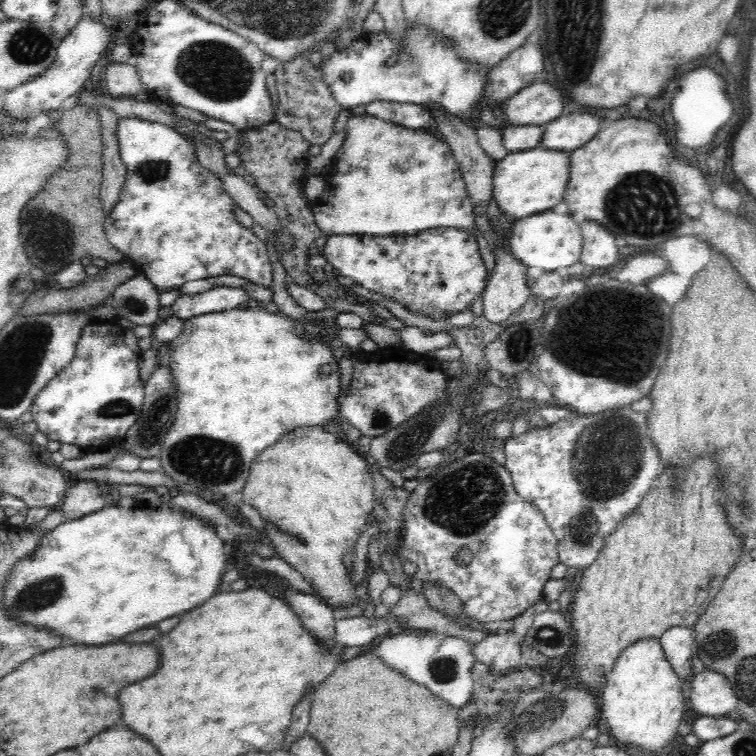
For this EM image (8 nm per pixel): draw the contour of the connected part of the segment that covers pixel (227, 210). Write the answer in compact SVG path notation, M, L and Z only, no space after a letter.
M133 118L118 119L116 138L120 159L125 165L125 182L120 194L117 196L116 204L113 205L114 208L106 214L103 230L110 244L123 253L122 260L120 260L121 262L128 260L132 268L135 270L138 268L136 275L144 275L148 281L156 287L158 294L169 292L169 290L178 290L186 282L202 280L202 278L214 278L214 276L224 276L224 274L240 276L240 278L246 278L246 280L252 284L262 285L272 290L274 279L272 262L268 258L269 243L260 241L250 229L244 228L240 222L236 220L234 214L235 202L231 199L231 196L223 190L222 182L214 177L212 172L200 165L199 158L196 157L196 150L194 150L190 141L186 140L178 131L162 123Z

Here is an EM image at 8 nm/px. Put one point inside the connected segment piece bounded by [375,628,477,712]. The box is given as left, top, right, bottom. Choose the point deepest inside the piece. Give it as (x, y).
(443, 664)

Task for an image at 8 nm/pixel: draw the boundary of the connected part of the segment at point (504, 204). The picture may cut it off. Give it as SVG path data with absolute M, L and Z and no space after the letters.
M542 144L537 148L509 153L494 164L492 196L501 212L518 221L539 215L560 204L569 180L570 158L564 152L548 150Z

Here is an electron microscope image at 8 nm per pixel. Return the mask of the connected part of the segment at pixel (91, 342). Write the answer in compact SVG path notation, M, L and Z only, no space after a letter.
M114 320L108 322L92 322L84 325L80 331L80 338L75 348L75 355L73 356L70 364L64 366L60 369L60 372L57 372L55 377L52 377L52 380L38 392L34 402L31 404L31 414L33 416L33 421L38 425L39 432L42 432L48 440L58 440L61 444L78 444L81 447L87 446L96 446L96 448L103 449L108 444L114 446L114 444L120 445L128 430L135 424L136 420L142 412L142 406L144 402L144 388L145 383L140 379L140 371L138 370L138 358L139 354L132 351L125 343L123 339L123 328Z

